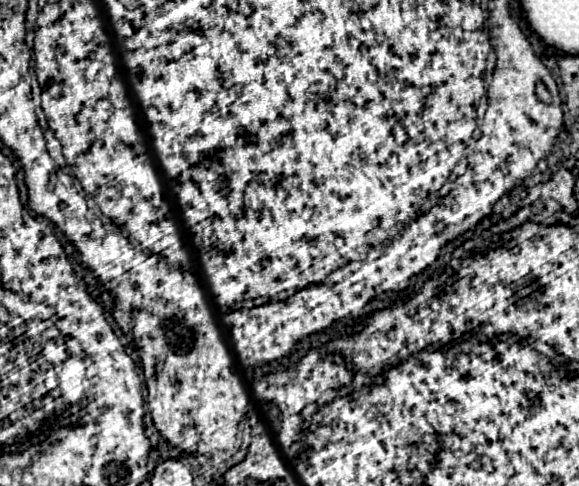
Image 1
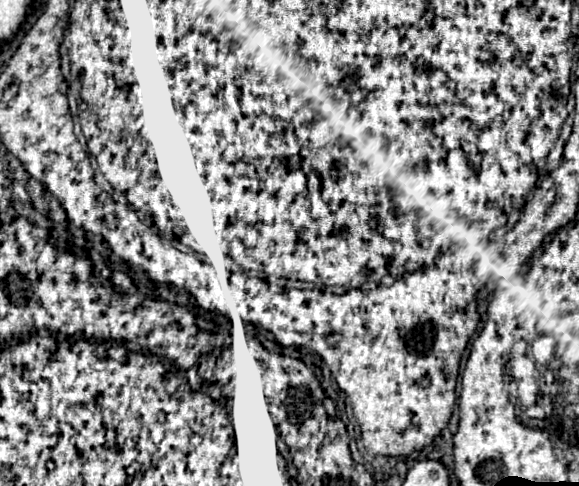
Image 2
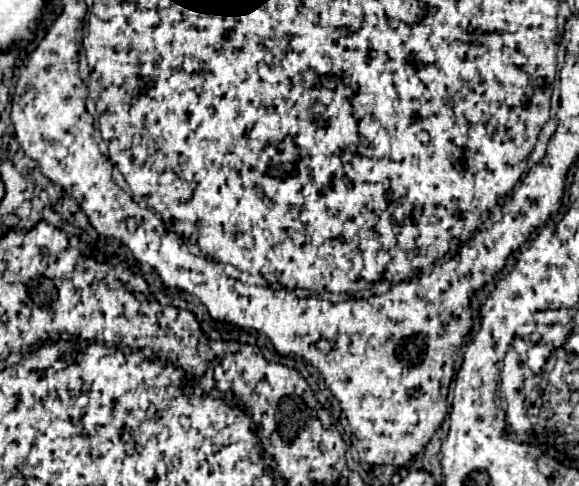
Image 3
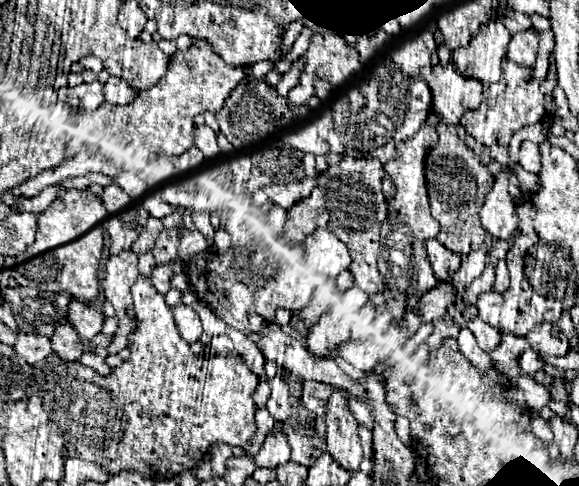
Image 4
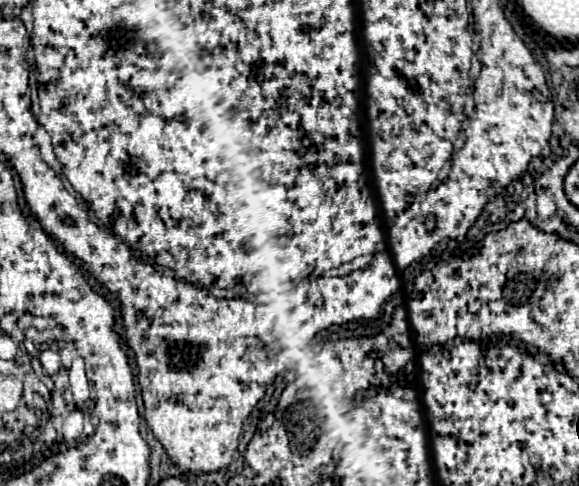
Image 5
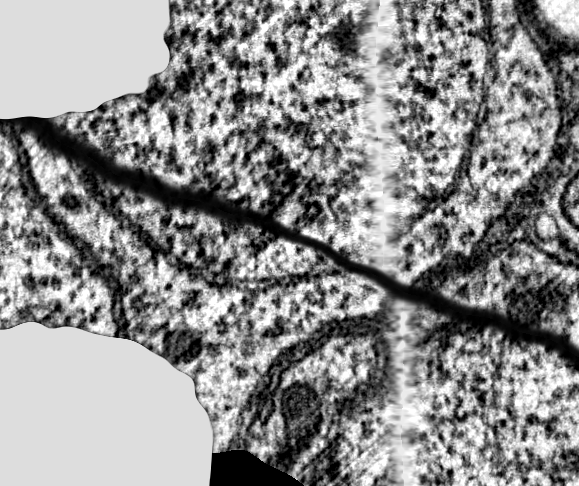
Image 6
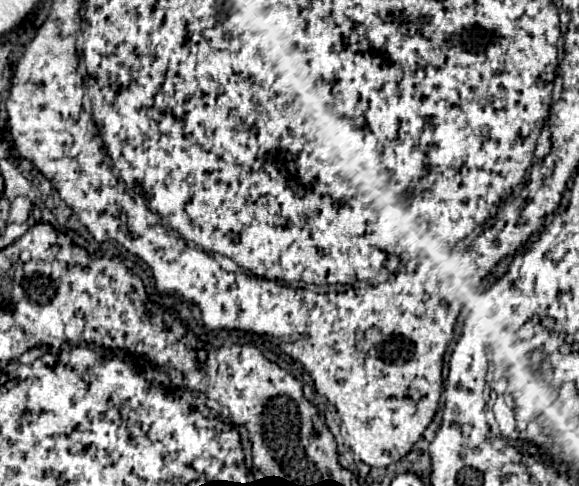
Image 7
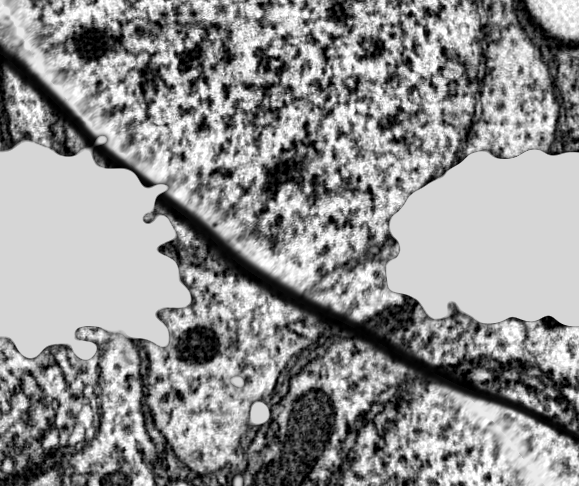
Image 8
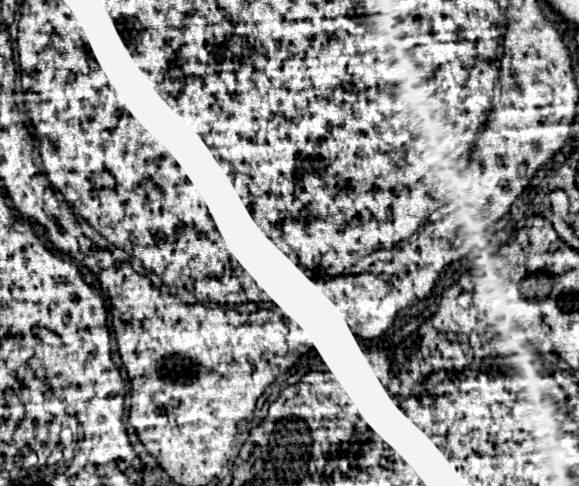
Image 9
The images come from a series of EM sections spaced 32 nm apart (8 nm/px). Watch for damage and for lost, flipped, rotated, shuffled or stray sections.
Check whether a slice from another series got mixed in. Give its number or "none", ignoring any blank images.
4

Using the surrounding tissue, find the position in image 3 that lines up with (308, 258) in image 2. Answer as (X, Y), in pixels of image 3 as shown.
(305, 266)

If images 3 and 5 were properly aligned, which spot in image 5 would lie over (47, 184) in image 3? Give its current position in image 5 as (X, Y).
(520, 180)

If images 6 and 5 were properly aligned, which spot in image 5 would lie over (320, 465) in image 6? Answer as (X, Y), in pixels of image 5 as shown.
(324, 481)

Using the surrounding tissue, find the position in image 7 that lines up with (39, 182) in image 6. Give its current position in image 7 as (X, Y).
(554, 203)

